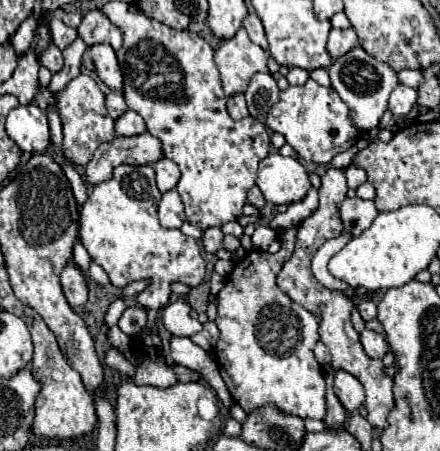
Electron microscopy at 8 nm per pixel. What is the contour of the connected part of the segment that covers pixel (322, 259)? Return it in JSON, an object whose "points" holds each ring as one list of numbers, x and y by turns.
{"points":[[347,233,339,235,337,239,329,239,329,243,325,243,325,245,317,251,317,255,313,257,313,275,317,277,317,281,321,281,321,283,323,283,325,287,329,287,329,289,341,289,341,291,345,291,347,295,353,295,355,291,353,291,347,283,335,279,335,277,327,271,329,259,331,259,337,251,341,251,341,249,349,243,349,239,351,239,351,235,347,235]]}

